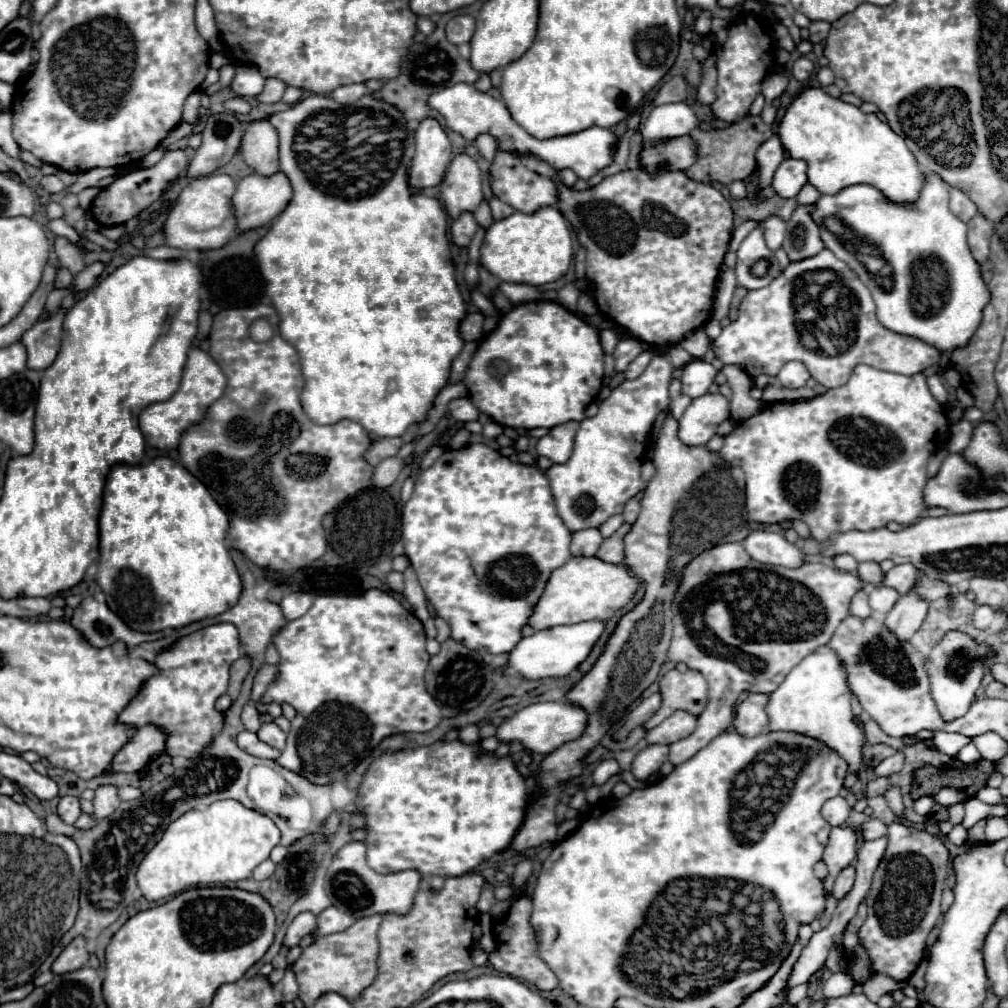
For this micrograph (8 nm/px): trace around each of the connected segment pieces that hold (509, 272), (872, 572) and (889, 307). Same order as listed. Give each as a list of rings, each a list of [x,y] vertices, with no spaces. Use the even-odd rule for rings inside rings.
[[[545,207],[533,215],[515,211],[487,229],[481,245],[481,263],[501,281],[527,283],[535,287],[553,283],[561,279],[571,265],[573,241],[567,225],[570,222],[557,207]]]
[[[875,561],[859,563],[857,573],[859,573],[861,581],[865,581],[865,583],[871,583],[871,585],[881,585],[883,583],[883,571],[881,571],[879,563],[875,563]]]
[[[929,175],[925,179],[925,187],[923,187],[919,199],[915,203],[907,203],[907,205],[891,205],[891,201],[887,201],[881,195],[881,191],[873,189],[871,185],[849,185],[835,195],[821,195],[817,199],[817,203],[813,203],[815,209],[811,213],[813,221],[821,229],[821,239],[825,243],[825,247],[829,251],[833,251],[837,255],[837,259],[849,263],[849,267],[853,267],[853,271],[857,271],[859,279],[871,291],[875,303],[877,303],[877,319],[881,321],[881,325],[893,333],[917,337],[917,339],[933,345],[941,353],[951,353],[951,351],[965,347],[969,343],[969,339],[973,337],[973,333],[977,331],[977,327],[981,323],[983,307],[991,299],[987,283],[983,281],[983,269],[973,259],[969,245],[967,245],[967,225],[949,211],[949,205],[947,205],[949,195],[947,193],[949,191],[947,191],[945,183],[937,175]],[[843,227],[851,229],[853,235],[867,241],[869,245],[875,245],[881,251],[881,255],[893,267],[893,289],[891,291],[885,291],[883,287],[879,287],[867,273],[865,265],[859,263],[857,255],[847,249],[849,243],[845,243],[845,241],[841,241],[841,237],[837,237],[835,229],[843,229]]]

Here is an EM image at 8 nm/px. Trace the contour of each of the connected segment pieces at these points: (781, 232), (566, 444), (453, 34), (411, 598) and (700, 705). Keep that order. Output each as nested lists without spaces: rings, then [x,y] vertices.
[[[769,217],[761,223],[761,229],[765,233],[765,243],[771,251],[777,251],[785,237],[785,221],[779,217]]]
[[[569,421],[553,427],[545,437],[539,439],[537,453],[549,457],[553,463],[565,463],[571,457],[573,435],[577,433],[577,429],[579,429],[577,421]]]
[[[457,15],[445,27],[447,39],[455,45],[469,43],[473,37],[473,31],[475,31],[475,19],[471,15]]]
[[[407,567],[403,575],[405,575],[405,589],[403,589],[405,599],[411,603],[415,615],[417,615],[421,621],[427,621],[427,619],[429,619],[427,599],[425,599],[425,593],[421,591],[421,585],[417,583],[417,575],[415,575],[413,567]]]
[[[677,669],[667,671],[659,681],[659,693],[661,693],[661,707],[643,725],[647,731],[657,727],[677,709],[699,715],[707,705],[707,683],[699,671],[691,669],[685,673],[679,673]]]

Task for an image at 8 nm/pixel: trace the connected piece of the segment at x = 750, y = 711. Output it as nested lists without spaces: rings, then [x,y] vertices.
[[[749,693],[735,711],[733,725],[741,735],[759,735],[767,731],[769,717],[765,707],[769,703],[769,693]]]

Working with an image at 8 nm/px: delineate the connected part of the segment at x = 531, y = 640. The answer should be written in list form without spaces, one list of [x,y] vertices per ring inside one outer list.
[[[591,619],[581,621],[575,625],[561,625],[551,627],[545,631],[535,631],[531,637],[523,637],[521,643],[509,653],[509,667],[517,671],[525,679],[543,679],[543,677],[565,677],[569,675],[579,663],[583,663],[601,633],[605,631],[605,621]]]

